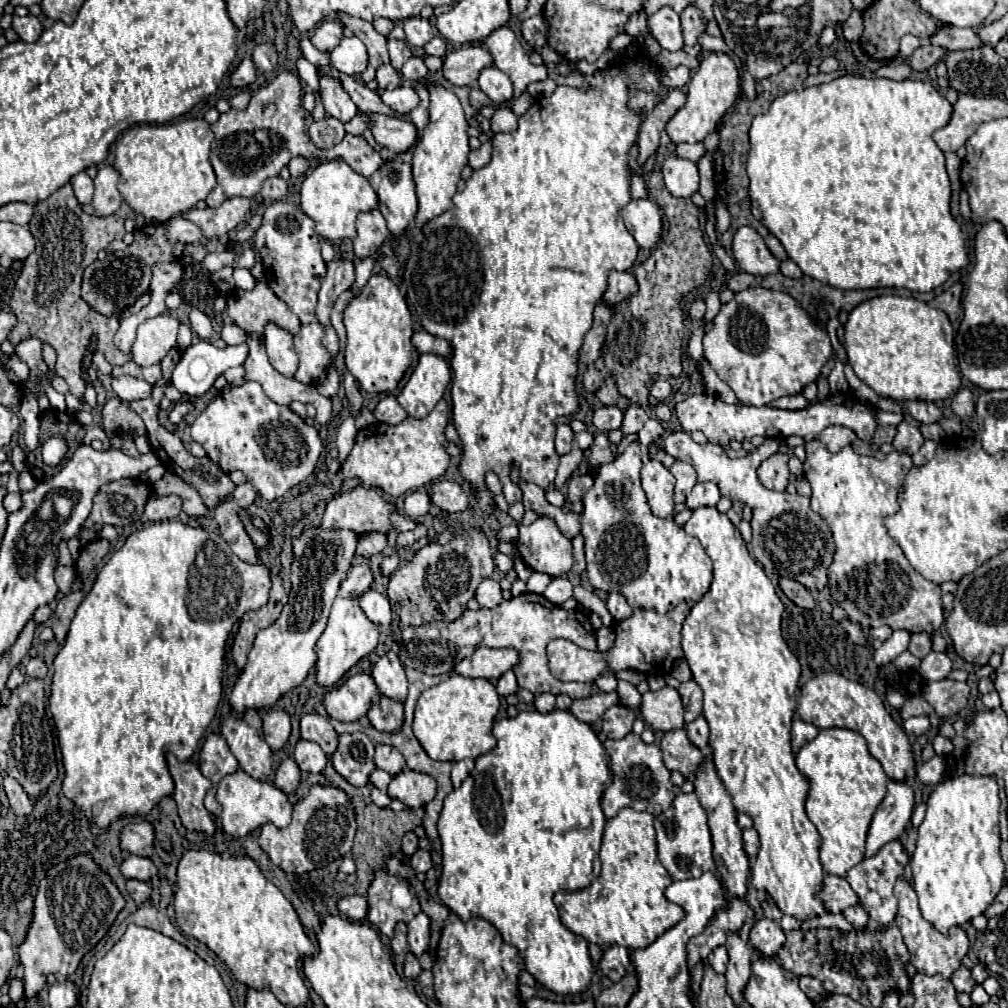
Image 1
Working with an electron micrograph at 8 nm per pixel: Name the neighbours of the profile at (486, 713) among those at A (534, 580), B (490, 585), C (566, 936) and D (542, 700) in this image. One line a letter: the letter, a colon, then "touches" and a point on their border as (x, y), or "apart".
A: apart
B: apart
C: touches (493, 736)
D: apart

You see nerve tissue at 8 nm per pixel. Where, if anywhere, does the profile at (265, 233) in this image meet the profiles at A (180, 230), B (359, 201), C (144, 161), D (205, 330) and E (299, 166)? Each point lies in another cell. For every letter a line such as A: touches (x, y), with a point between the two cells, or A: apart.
A: apart
B: touches (312, 221)
C: apart
D: apart
E: apart

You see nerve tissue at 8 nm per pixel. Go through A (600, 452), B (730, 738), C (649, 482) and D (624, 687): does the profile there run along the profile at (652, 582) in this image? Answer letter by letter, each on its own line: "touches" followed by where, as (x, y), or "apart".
A: touches (603, 465)
B: touches (706, 555)
C: touches (647, 501)
D: apart

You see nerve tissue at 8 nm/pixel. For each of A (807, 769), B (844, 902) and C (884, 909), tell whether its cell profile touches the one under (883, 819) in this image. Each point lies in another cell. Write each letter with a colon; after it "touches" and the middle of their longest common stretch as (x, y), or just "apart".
A: touches (872, 818)
B: apart
C: touches (882, 847)

